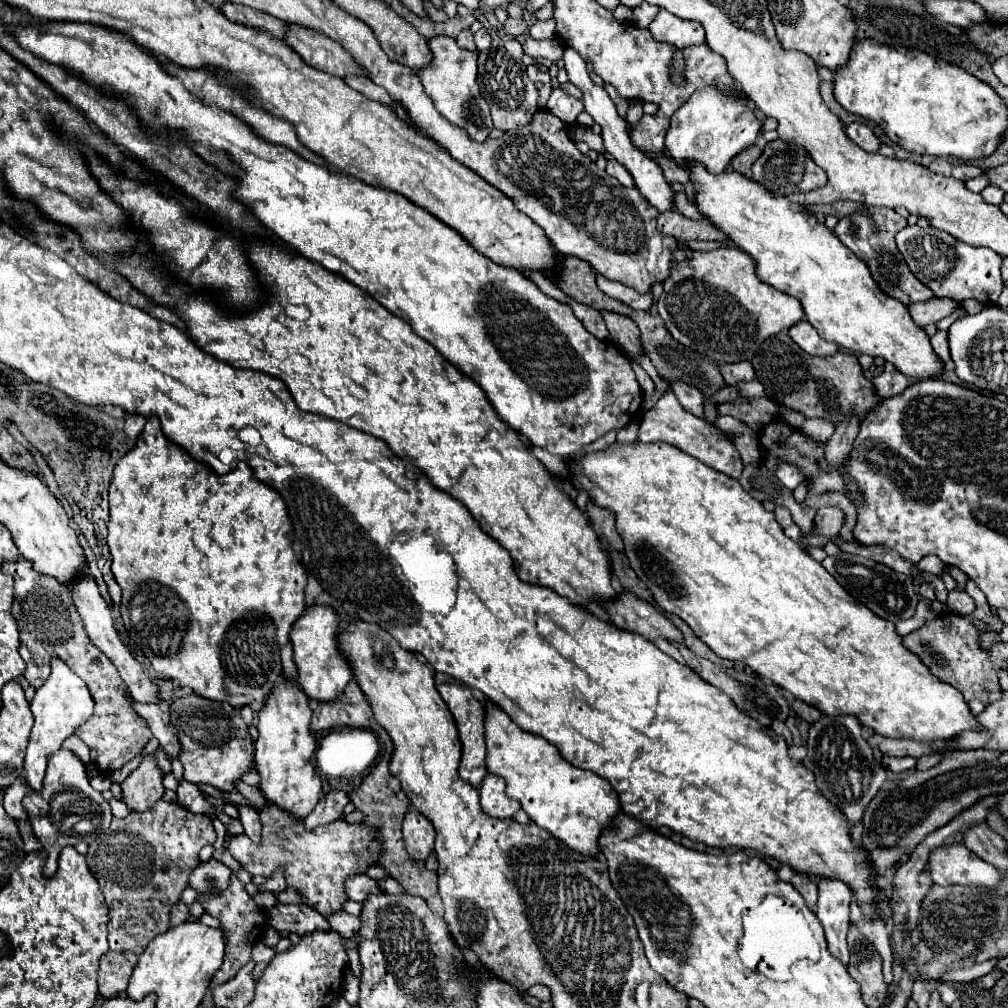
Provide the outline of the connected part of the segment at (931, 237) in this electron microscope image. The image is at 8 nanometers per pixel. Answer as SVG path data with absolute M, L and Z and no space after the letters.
M905 227L897 233L897 247L903 253L911 273L927 285L935 297L947 297L953 301L977 299L983 305L997 305L1003 291L1001 281L1001 257L987 247L969 247L953 235L935 227Z

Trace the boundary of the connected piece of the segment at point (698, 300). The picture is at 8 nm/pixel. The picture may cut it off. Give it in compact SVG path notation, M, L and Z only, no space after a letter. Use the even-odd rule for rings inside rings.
M733 247L709 253L695 251L693 259L673 267L669 279L663 283L657 311L673 339L717 363L749 361L765 339L805 319L801 303L759 281L755 261L745 251Z

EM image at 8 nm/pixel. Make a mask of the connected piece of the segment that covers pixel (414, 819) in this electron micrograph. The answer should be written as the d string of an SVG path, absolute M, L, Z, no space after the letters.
M407 813L403 821L403 843L413 861L425 863L435 843L435 829L429 819L425 819L423 815Z

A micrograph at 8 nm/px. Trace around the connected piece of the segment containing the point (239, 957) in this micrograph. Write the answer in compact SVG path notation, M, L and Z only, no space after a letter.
M233 873L229 887L219 893L219 895L201 895L199 903L205 907L205 911L213 917L217 917L221 921L221 929L225 931L225 939L227 939L227 947L225 947L225 961L223 967L215 973L213 977L213 985L221 985L227 983L229 979L233 979L237 975L237 971L251 959L251 949L253 943L259 939L259 935L265 933L265 915L263 909L255 905L253 897L245 891L245 885L239 881L239 877Z

